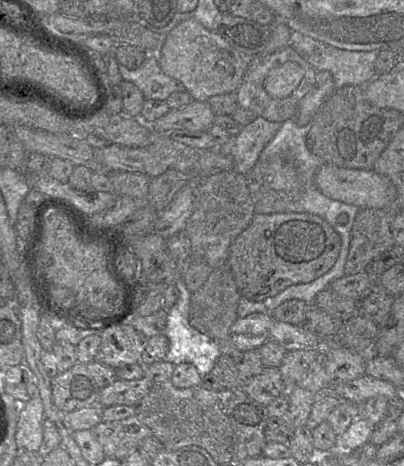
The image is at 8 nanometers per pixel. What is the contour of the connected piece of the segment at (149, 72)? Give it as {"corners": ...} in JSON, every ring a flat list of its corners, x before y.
{"corners":[[158,51,148,54,144,63,136,70,129,70,118,64,123,81,135,84,145,100,166,101,174,92,186,91,177,80,167,76,161,69]]}

